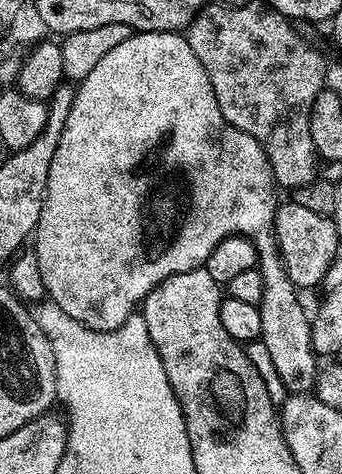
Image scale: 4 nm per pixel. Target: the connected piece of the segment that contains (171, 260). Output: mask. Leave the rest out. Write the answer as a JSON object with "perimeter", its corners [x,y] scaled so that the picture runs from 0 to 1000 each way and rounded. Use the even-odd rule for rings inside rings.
{"perimeter":[[[389,68],[380,82],[368,82],[368,91],[354,91],[345,99],[333,99],[310,114],[298,127],[275,139],[275,150],[263,150],[263,158],[251,158],[251,167],[240,167],[219,181],[222,198],[216,200],[216,217],[205,226],[205,243],[193,243],[193,268],[181,268],[181,293],[170,302],[170,319],[158,319],[158,335],[146,335],[146,369],[140,371],[140,409],[129,414],[129,435],[123,437],[123,454],[105,473],[105,489],[99,494],[99,511],[105,508],[105,525],[99,540],[111,546],[111,572],[123,572],[123,597],[129,599],[129,616],[137,633],[170,646],[193,665],[205,665],[205,673],[216,673],[231,686],[249,694],[266,694],[275,703],[325,703],[330,694],[348,694],[351,686],[368,681],[368,673],[389,667],[412,650],[427,622],[439,622],[439,614],[450,614],[450,605],[462,597],[474,597],[485,589],[497,589],[497,580],[520,580],[532,572],[556,572],[558,568],[588,565],[605,553],[608,540],[626,530],[626,521],[637,521],[637,513],[649,513],[649,504],[711,496],[737,502],[749,511],[749,530],[754,536],[754,559],[772,580],[772,635],[760,641],[760,662],[766,665],[766,690],[772,700],[766,717],[778,741],[789,741],[789,759],[801,766],[801,783],[813,783],[813,800],[825,800],[833,823],[854,833],[901,833],[924,819],[930,797],[930,759],[927,747],[912,734],[912,681],[906,660],[889,654],[889,643],[874,635],[871,612],[865,599],[848,589],[848,580],[836,580],[830,570],[830,551],[819,542],[819,525],[807,519],[807,494],[798,489],[807,473],[807,435],[813,430],[810,392],[795,378],[795,354],[778,335],[778,327],[766,319],[766,310],[731,285],[719,285],[719,276],[696,276],[696,268],[684,268],[661,251],[661,243],[649,243],[649,226],[637,226],[637,209],[626,209],[626,184],[614,184],[614,158],[602,158],[602,141],[591,141],[591,133],[579,133],[579,116],[567,116],[567,108],[556,99],[547,76],[535,68],[520,70],[404,70]]]}

